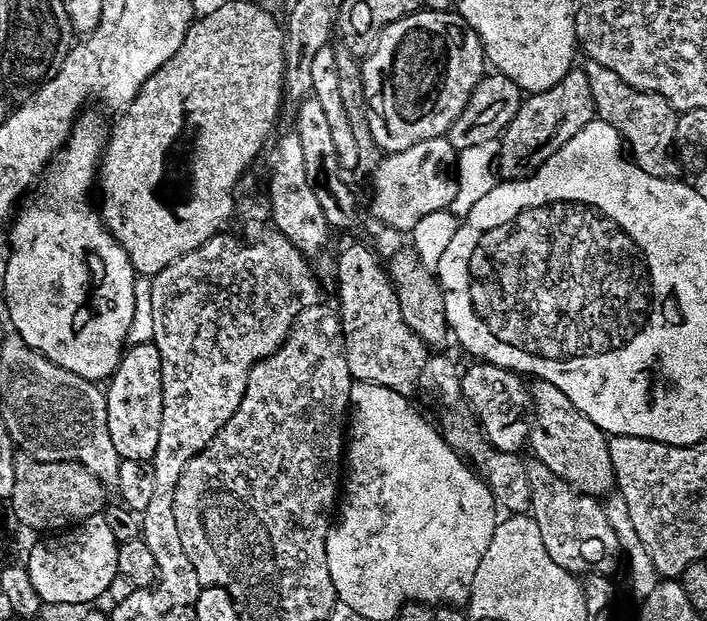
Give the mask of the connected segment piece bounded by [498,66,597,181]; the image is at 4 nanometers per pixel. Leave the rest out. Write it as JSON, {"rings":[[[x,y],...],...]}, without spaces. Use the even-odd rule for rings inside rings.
{"rings":[[[573,66],[550,90],[525,95],[518,106],[518,114],[504,128],[499,137],[498,176],[501,181],[516,180],[516,172],[526,176],[541,168],[582,126],[597,119],[594,93],[590,90],[590,78],[583,67]]]}

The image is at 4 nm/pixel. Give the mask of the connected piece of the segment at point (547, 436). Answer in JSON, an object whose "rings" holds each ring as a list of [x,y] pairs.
{"rings":[[[536,380],[533,385],[534,423],[530,437],[531,455],[564,479],[569,486],[580,493],[595,498],[602,497],[603,492],[613,491],[617,472],[612,468],[608,436],[586,414],[582,414],[554,386],[545,380]]]}

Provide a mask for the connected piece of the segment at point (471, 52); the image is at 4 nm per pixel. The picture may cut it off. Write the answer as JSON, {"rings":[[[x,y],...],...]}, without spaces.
{"rings":[[[455,10],[412,12],[382,29],[376,37],[376,45],[363,57],[360,69],[362,86],[366,86],[370,134],[374,134],[374,142],[378,142],[385,153],[404,151],[426,139],[443,137],[454,118],[462,114],[462,106],[466,106],[474,86],[478,86],[480,79],[485,76],[486,57],[482,42],[478,34],[472,36],[474,29],[468,32],[470,25],[464,28],[467,22],[460,24],[461,21],[462,17]]]}

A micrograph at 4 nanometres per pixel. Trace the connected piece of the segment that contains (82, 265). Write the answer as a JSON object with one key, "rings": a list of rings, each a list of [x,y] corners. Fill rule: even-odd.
{"rings":[[[60,178],[52,188],[53,196],[21,210],[12,228],[12,253],[4,280],[8,283],[8,316],[19,339],[58,366],[87,380],[104,382],[119,366],[129,339],[138,273],[132,269],[126,250],[104,227],[99,211],[88,205],[88,190],[90,184],[83,178]]]}

